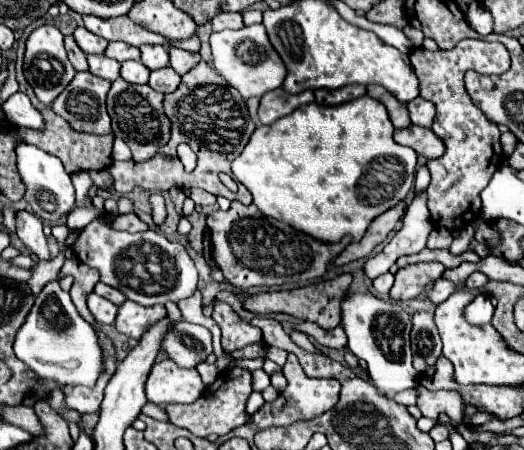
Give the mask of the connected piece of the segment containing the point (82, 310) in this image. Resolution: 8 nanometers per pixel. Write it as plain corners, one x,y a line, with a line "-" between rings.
66,259
65,264
61,268
61,274
63,276
69,276
69,274
73,276
75,282
73,282
73,286
69,290
69,294
73,298
73,304
77,306
79,314
95,328
95,320
90,311
87,310
85,300
93,292
93,286
99,282
99,272
93,270
93,268
89,268
89,266
85,266
85,264
77,259

